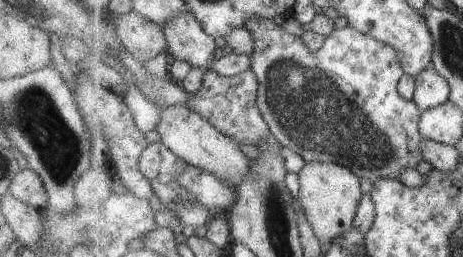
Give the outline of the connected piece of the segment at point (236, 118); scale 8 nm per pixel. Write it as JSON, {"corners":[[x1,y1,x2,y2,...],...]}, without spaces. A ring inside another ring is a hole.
{"corners":[[211,70,205,74,202,89,198,93,188,93,187,106,199,113,220,133,235,139,238,143,257,146,266,137,273,136,257,104,259,89,259,77,254,70,235,76,224,76]]}

